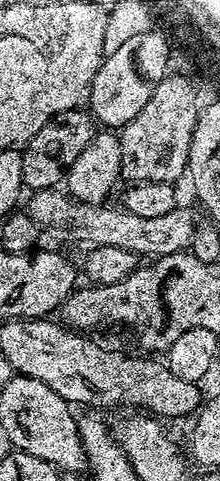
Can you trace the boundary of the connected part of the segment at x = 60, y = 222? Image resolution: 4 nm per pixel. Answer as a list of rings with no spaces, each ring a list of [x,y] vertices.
[[[61,187],[56,188],[40,188],[33,193],[34,196],[30,200],[30,208],[28,207],[28,215],[33,218],[34,223],[37,224],[39,233],[51,236],[54,240],[59,240],[62,244],[86,244],[85,246],[120,246],[120,250],[128,250],[129,252],[136,253],[140,258],[157,258],[160,256],[167,256],[168,254],[176,254],[177,252],[187,251],[191,247],[191,241],[194,238],[196,231],[196,223],[194,224],[194,216],[189,212],[185,206],[179,206],[168,214],[163,214],[161,218],[140,218],[136,214],[126,211],[125,207],[118,206],[118,208],[106,208],[110,206],[99,206],[97,204],[79,204],[75,201],[74,197],[67,194]]]

